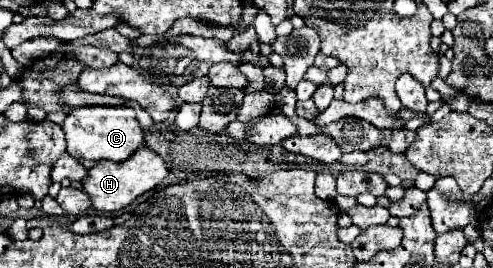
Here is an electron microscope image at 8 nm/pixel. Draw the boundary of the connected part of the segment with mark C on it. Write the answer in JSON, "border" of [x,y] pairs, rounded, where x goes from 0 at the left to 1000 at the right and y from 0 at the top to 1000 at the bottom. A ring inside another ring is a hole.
{"border":[[[164,396],[148,403],[148,418],[132,440],[128,463],[136,567],[148,590],[168,597],[229,597],[254,604],[282,545],[290,545],[290,493],[274,440],[270,403],[225,403],[225,396]]]}

